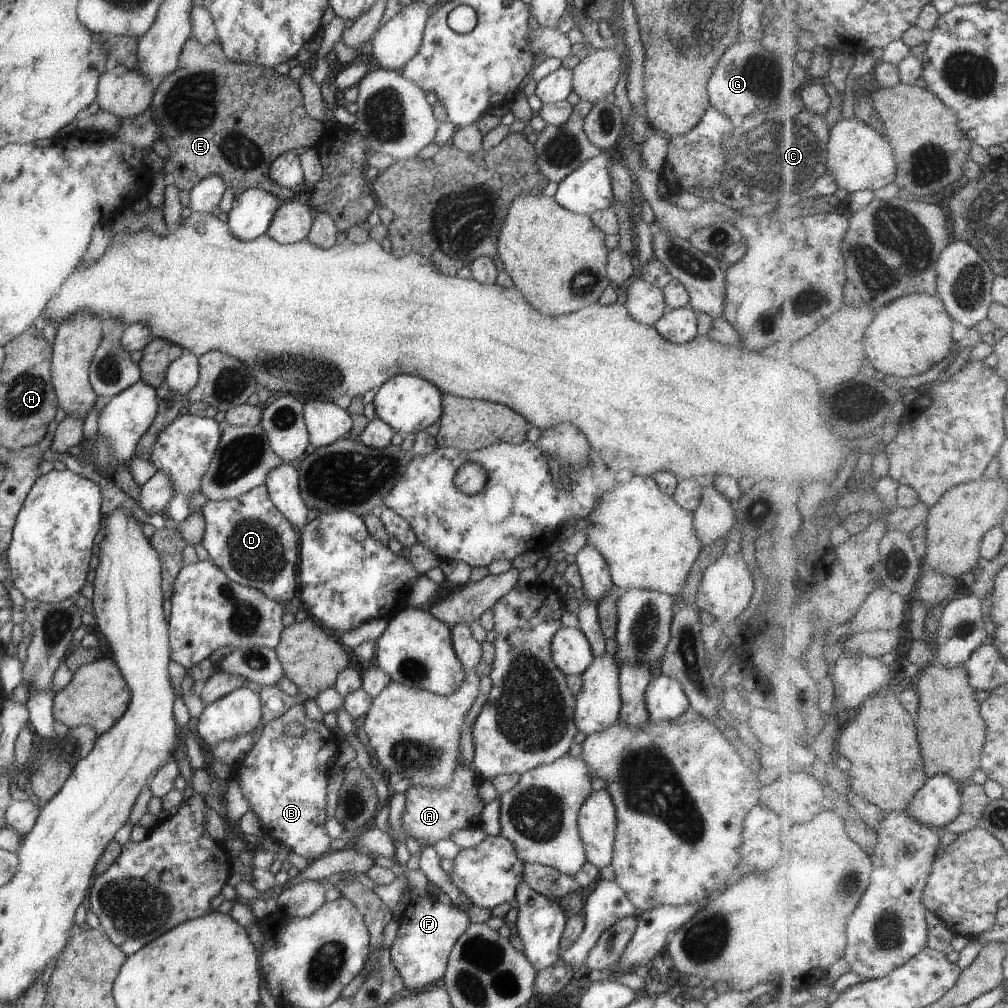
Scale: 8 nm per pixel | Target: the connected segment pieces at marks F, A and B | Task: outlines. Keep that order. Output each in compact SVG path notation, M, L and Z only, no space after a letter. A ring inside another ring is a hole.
M427 894L407 902L397 921L398 929L388 948L391 962L402 978L403 986L417 992L441 980L451 947L469 926L469 917L466 910L453 904L442 904L433 894Z
M459 761L458 765L454 768L450 783L446 787L430 789L421 786L410 786L404 792L405 807L401 816L404 835L409 834L409 836L412 836L415 840L416 838L425 838L425 840L429 840L430 846L427 846L427 848L429 848L438 840L449 839L451 833L458 828L467 828L477 825L479 811L484 805L478 797L480 780L481 778L477 776L473 768L465 767L461 764L461 761Z
M295 704L281 717L265 723L261 737L230 770L228 779L239 780L249 810L259 819L272 846L278 842L286 844L309 861L330 852L332 838L324 827L325 788L339 742L322 721L311 721L305 716L303 704ZM292 722L303 726L303 734L292 736L283 731Z

